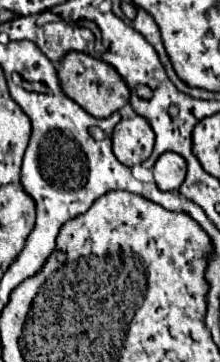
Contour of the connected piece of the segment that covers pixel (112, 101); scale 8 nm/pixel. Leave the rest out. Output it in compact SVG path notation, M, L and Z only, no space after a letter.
M72 51L72 53L66 53L58 61L56 71L58 71L58 79L60 79L60 87L62 87L64 95L70 97L72 101L76 101L92 117L100 117L100 119L110 117L114 111L124 107L130 99L130 89L126 87L124 79L116 73L114 67L110 67L102 59Z

